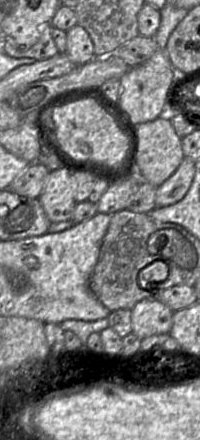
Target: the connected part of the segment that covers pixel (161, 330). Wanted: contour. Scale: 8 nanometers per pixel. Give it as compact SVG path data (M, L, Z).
M143 299L131 312L132 333L139 339L170 333L174 311L162 301Z

